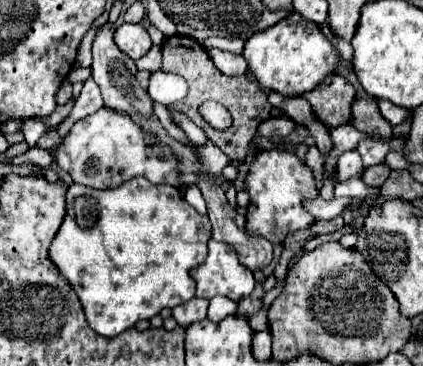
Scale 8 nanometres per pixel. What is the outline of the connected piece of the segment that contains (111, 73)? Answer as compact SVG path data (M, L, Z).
M104 24L104 28L98 32L96 40L94 40L94 48L92 48L92 56L94 56L94 64L92 64L92 78L94 82L100 86L102 90L102 98L104 98L104 106L124 112L124 114L138 114L144 118L154 116L154 102L148 96L148 92L138 84L136 80L136 64L132 58L126 58L120 48L114 44L112 40L114 34L114 26L112 24Z

